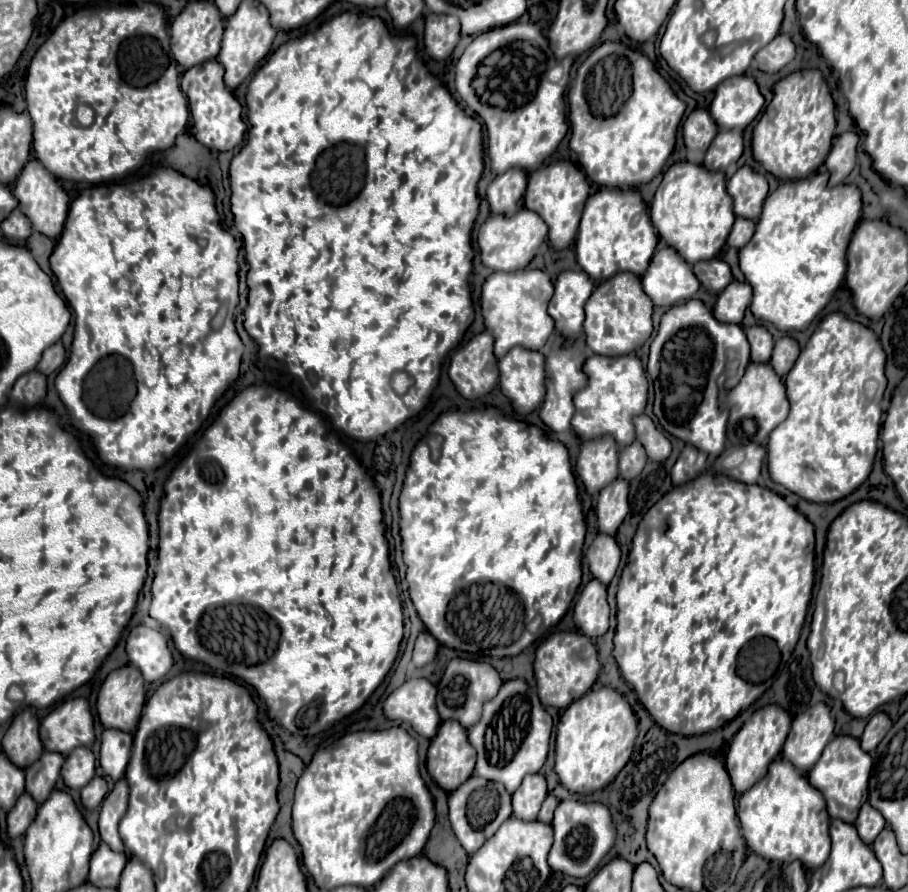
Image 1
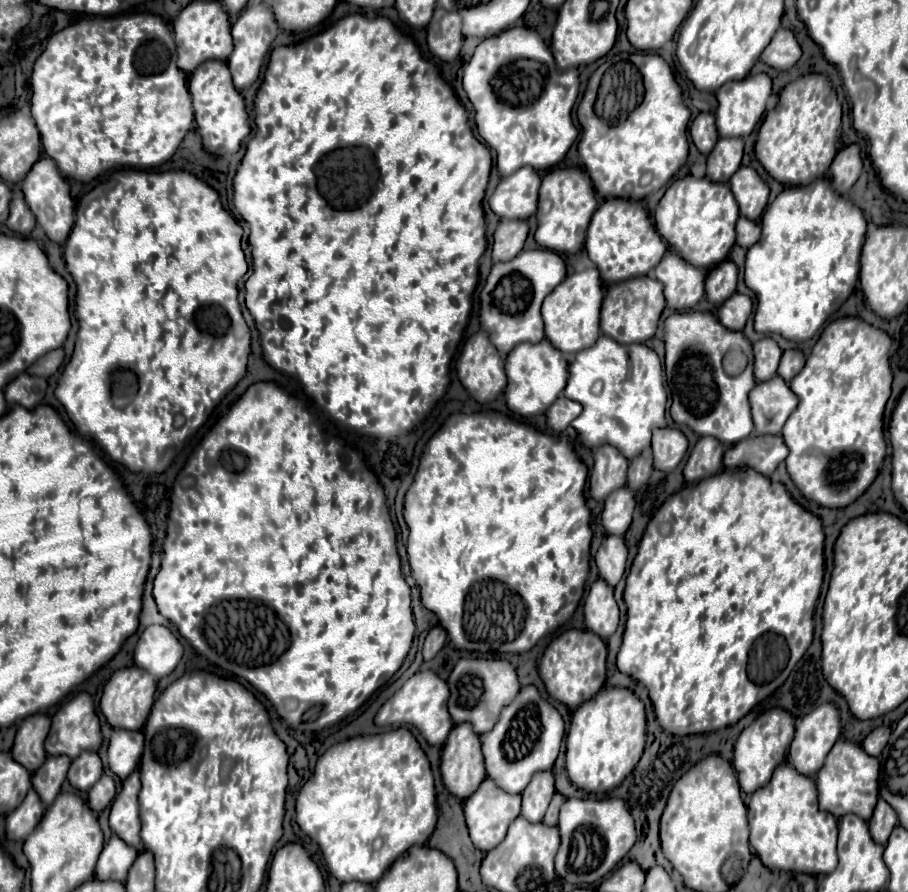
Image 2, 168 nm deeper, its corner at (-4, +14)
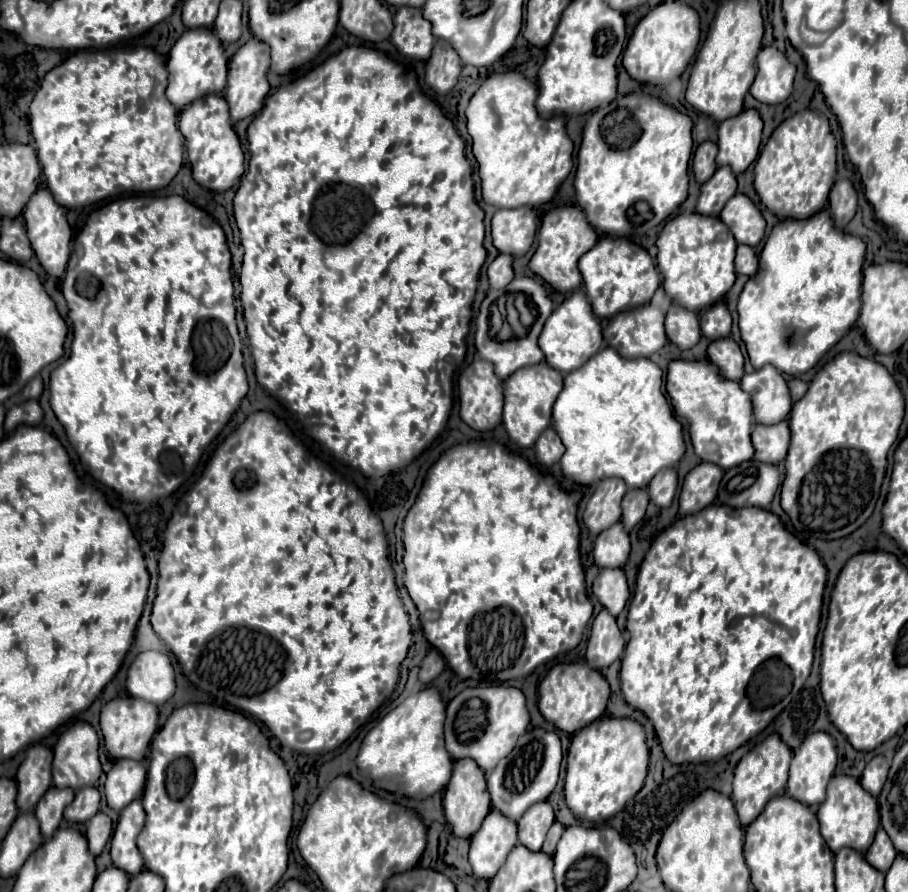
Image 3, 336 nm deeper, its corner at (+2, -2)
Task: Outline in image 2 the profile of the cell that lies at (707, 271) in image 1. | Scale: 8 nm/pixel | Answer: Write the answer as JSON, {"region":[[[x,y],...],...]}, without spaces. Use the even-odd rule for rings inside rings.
{"region":[[[724,260],[724,264],[718,264],[706,276],[706,298],[712,304],[722,306],[736,292],[736,278],[736,264],[732,260]]]}

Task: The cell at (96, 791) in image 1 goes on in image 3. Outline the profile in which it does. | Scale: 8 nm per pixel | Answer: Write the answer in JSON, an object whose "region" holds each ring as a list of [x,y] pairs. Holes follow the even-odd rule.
{"region":[[[98,812],[86,822],[86,838],[90,844],[90,852],[94,856],[98,856],[102,852],[110,834],[112,834],[112,820],[108,818],[108,814]]]}

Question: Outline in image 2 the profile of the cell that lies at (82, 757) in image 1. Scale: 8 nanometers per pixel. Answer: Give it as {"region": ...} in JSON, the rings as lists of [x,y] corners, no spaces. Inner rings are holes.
{"region":[[[82,752],[68,770],[68,782],[76,790],[90,790],[102,776],[102,762],[96,752]]]}

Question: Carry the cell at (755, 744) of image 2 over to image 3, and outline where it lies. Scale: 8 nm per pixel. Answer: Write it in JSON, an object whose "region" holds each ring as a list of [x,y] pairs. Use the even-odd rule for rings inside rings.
{"region":[[[770,734],[758,746],[754,746],[746,756],[742,756],[742,760],[734,770],[734,782],[732,782],[732,800],[736,804],[736,812],[742,826],[748,826],[750,820],[754,820],[758,812],[762,812],[766,800],[786,790],[790,758],[792,758],[792,750],[782,742],[778,734]]]}

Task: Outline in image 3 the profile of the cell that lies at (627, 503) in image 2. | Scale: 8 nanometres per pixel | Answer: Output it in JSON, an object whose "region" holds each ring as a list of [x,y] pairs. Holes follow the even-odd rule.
{"region":[[[616,522],[598,534],[594,542],[594,560],[600,568],[624,566],[628,554],[630,554],[630,538],[622,522]]]}

